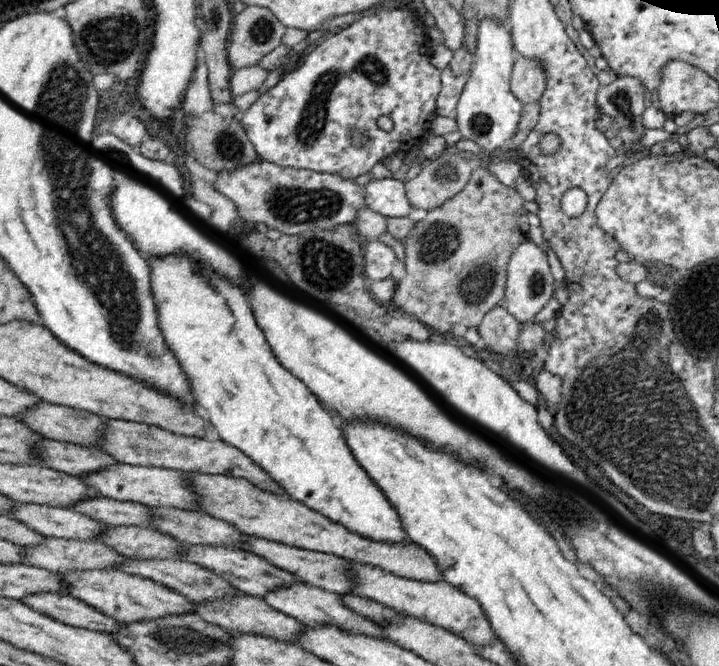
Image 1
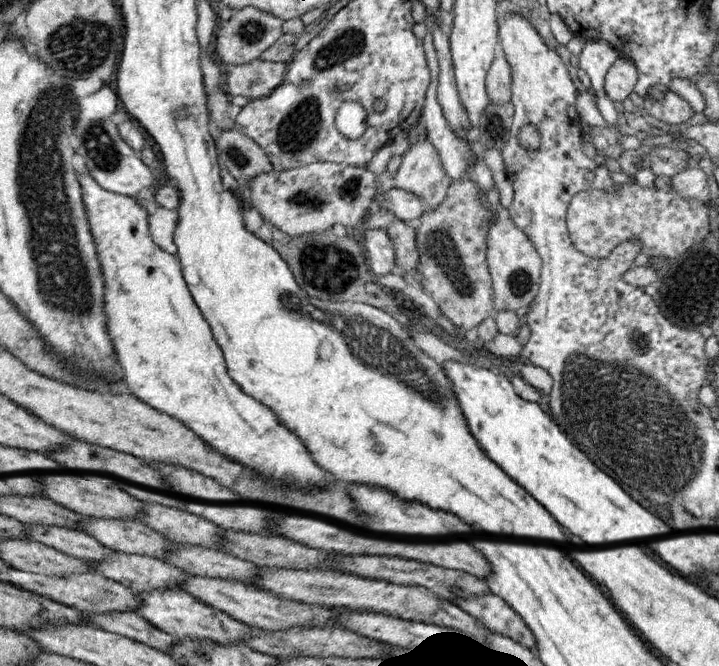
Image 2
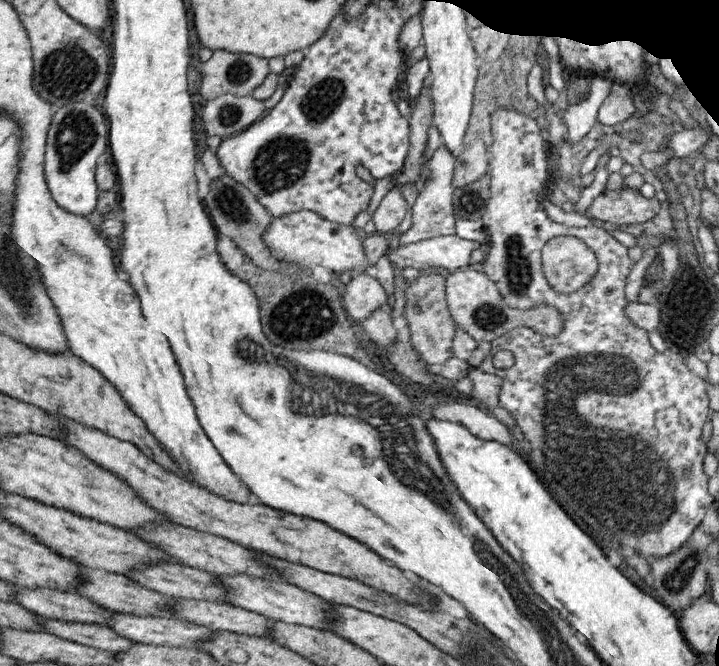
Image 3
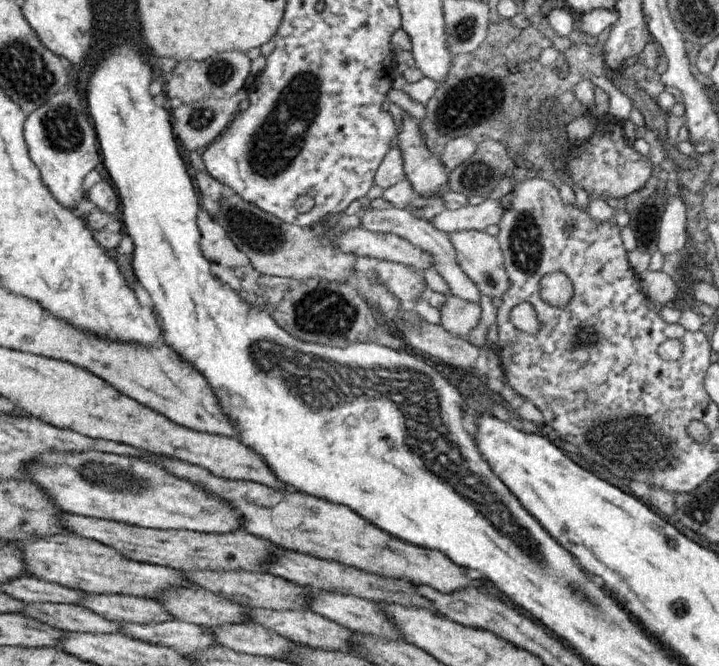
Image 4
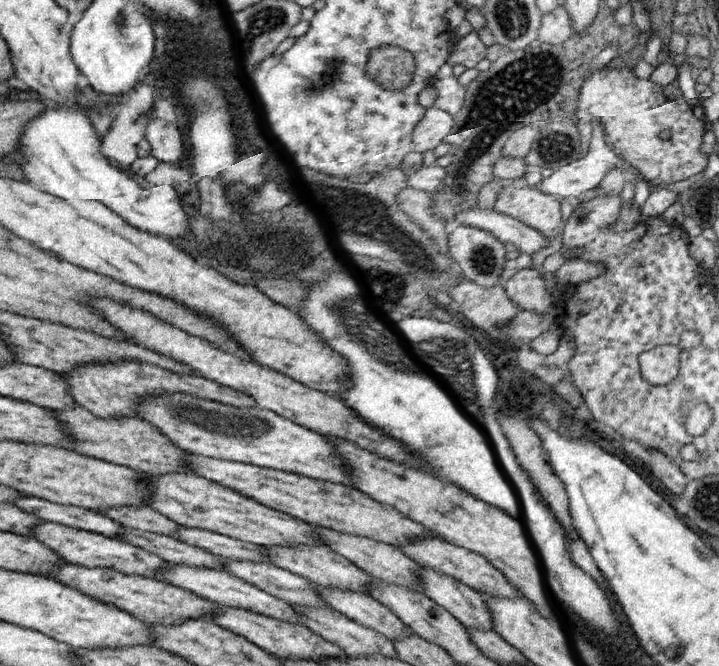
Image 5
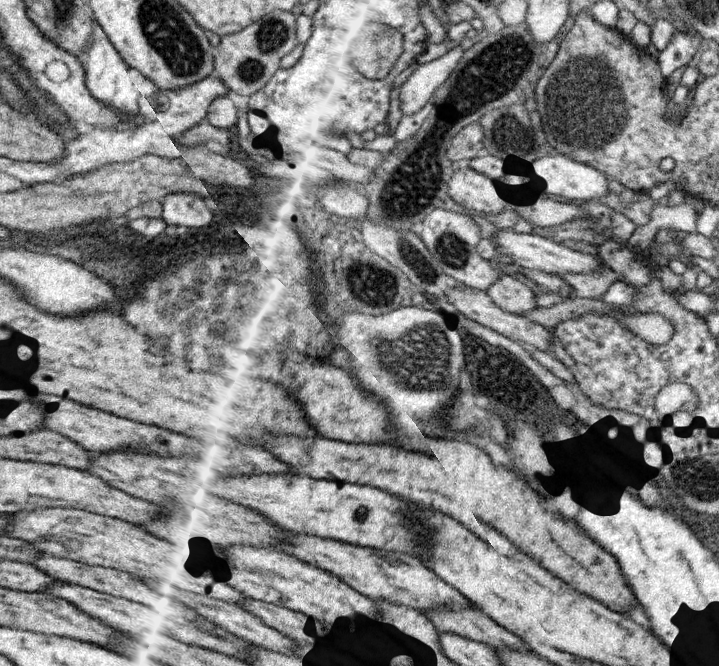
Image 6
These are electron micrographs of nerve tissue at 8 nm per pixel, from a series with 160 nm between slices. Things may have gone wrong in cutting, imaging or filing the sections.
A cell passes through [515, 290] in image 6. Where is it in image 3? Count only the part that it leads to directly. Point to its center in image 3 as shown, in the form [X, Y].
[431, 327]

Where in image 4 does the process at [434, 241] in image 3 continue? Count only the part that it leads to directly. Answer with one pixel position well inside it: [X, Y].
[469, 218]

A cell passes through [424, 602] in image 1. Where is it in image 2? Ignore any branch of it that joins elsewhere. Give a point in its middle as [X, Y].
[497, 615]

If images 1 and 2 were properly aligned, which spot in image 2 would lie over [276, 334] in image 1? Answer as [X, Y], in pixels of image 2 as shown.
[253, 362]

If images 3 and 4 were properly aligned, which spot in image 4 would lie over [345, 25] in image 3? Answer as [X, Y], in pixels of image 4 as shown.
[316, 13]

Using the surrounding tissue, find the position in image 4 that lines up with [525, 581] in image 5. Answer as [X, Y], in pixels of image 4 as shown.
[478, 615]

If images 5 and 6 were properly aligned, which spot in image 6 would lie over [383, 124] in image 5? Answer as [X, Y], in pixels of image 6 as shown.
[377, 104]

